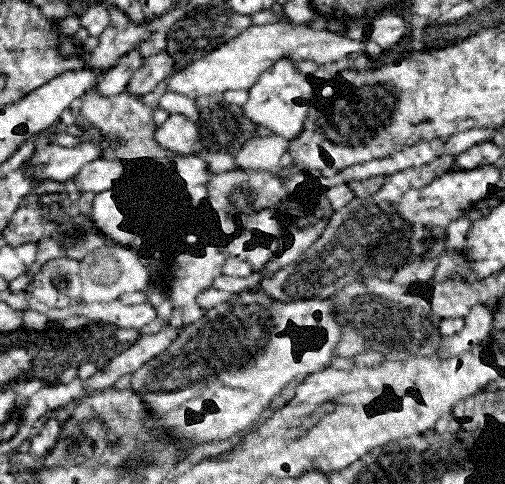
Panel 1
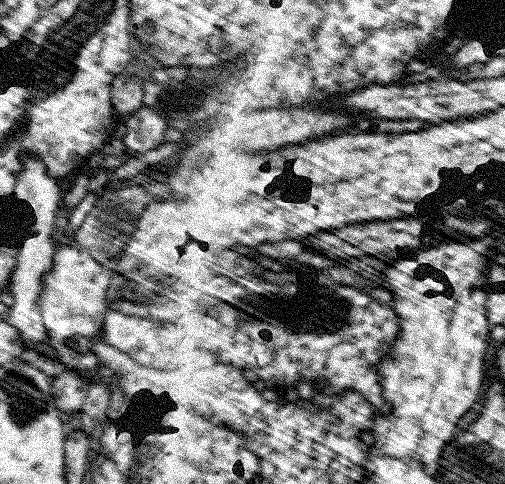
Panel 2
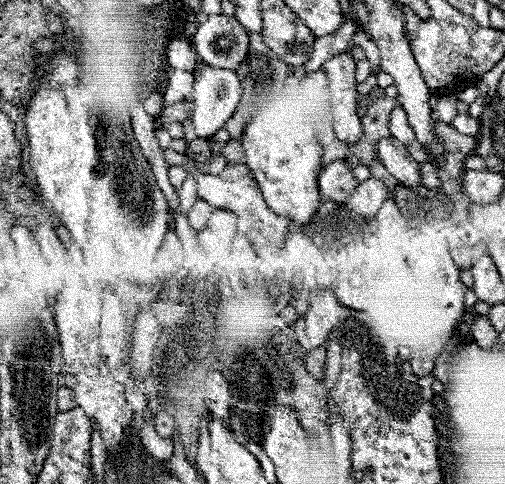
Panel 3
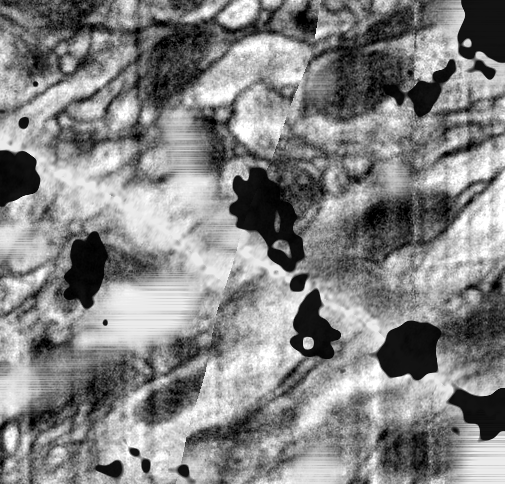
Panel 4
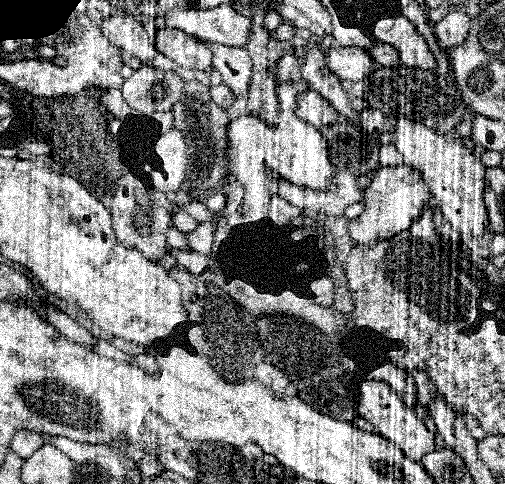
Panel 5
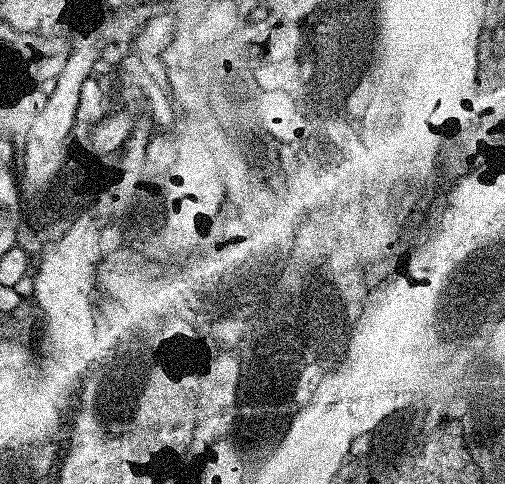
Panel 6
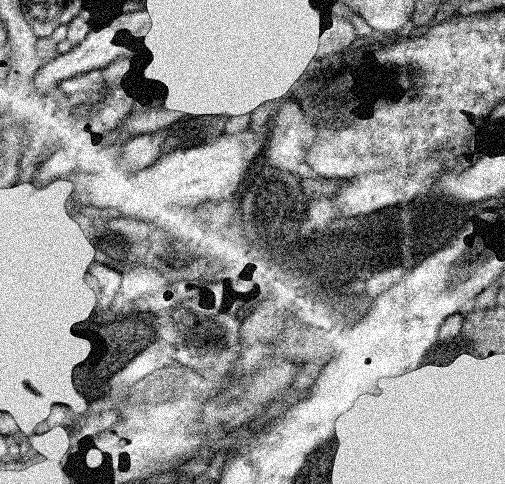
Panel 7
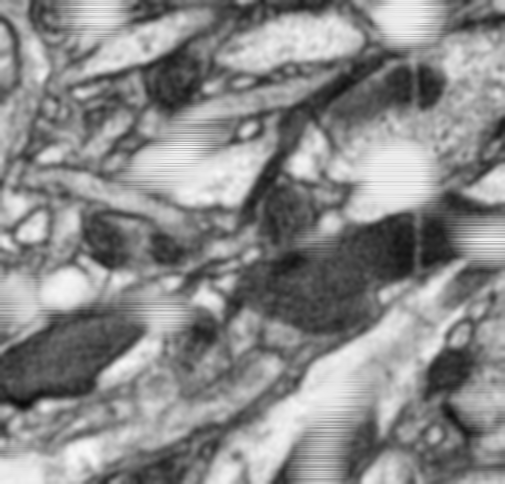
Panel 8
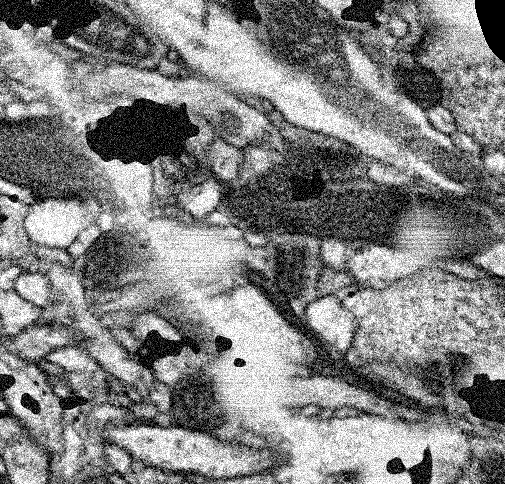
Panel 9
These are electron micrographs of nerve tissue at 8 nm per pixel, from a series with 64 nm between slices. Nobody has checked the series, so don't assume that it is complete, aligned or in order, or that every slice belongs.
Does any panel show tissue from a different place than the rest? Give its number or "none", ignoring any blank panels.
2

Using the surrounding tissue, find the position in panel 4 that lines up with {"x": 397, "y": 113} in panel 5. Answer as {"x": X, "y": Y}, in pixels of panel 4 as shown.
{"x": 185, "y": 91}

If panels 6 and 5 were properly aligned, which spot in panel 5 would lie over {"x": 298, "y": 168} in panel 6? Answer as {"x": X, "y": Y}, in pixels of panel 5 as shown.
{"x": 177, "y": 215}

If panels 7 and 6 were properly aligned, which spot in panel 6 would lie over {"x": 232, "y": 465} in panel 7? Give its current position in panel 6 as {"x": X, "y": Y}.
{"x": 454, "y": 188}

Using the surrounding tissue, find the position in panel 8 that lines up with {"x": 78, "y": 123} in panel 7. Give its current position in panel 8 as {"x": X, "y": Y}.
{"x": 92, "y": 127}

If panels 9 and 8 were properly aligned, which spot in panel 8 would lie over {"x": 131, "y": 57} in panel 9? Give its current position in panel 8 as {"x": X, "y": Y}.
{"x": 166, "y": 456}

